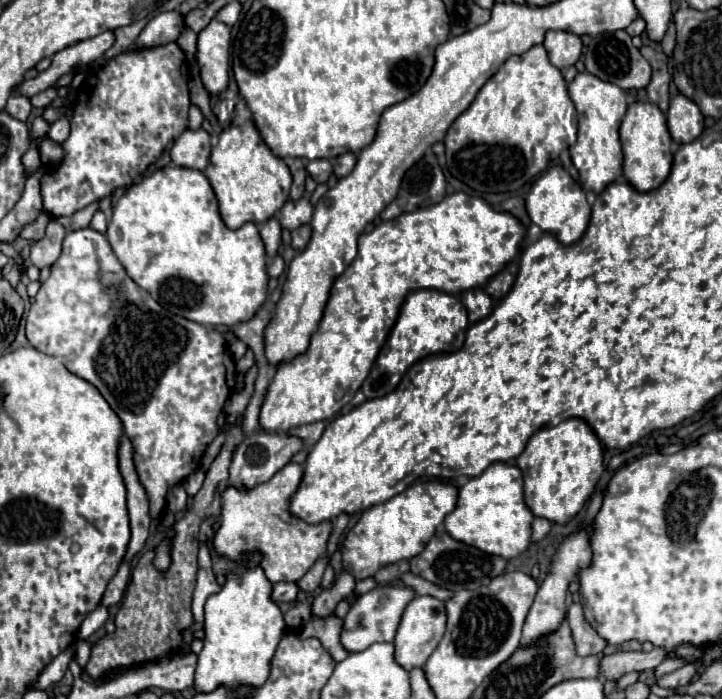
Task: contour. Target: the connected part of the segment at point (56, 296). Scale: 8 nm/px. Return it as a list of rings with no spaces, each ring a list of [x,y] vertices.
[[[88,226],[64,236],[62,254],[30,306],[26,338],[36,350],[60,356],[64,366],[96,386],[118,414],[124,434],[134,446],[134,466],[150,502],[150,518],[160,516],[168,490],[196,470],[194,458],[202,458],[206,446],[216,438],[218,416],[236,384],[236,366],[222,332],[216,326],[202,326],[162,308],[126,274],[106,236]]]

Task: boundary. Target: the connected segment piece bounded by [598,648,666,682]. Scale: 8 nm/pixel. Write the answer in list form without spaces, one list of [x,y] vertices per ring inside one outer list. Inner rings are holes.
[[[654,648],[652,652],[616,652],[600,658],[600,680],[618,680],[628,672],[646,672],[656,668],[666,658],[666,650]]]

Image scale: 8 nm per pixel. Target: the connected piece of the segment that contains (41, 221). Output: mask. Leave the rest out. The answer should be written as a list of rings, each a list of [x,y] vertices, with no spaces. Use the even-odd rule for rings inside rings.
[[[41,210],[38,218],[32,222],[32,224],[28,224],[28,226],[22,230],[20,236],[22,236],[22,238],[30,238],[30,240],[38,240],[40,236],[44,236],[49,221],[49,214]]]

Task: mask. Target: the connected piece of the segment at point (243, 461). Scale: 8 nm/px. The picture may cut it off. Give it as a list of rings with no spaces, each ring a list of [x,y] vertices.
[[[264,432],[264,434],[250,434],[244,438],[242,446],[236,450],[236,456],[230,464],[230,484],[238,488],[252,488],[260,482],[270,480],[282,466],[290,462],[290,458],[304,448],[304,440],[298,436],[290,434],[274,434],[274,432]]]

